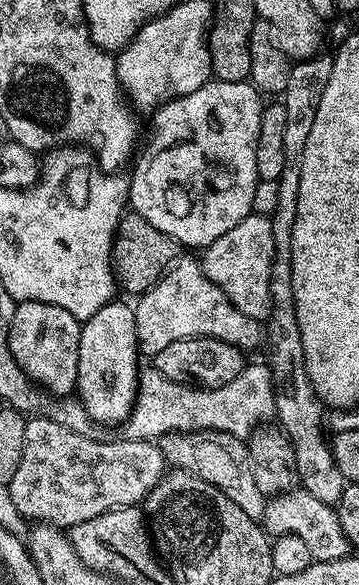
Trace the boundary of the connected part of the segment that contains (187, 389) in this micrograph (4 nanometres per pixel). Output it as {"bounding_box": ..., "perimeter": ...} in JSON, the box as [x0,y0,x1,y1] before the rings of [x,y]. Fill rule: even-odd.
{"bounding_box":[122,364,275,441],"perimeter":[[[245,364],[238,379],[217,389],[201,389],[194,385],[174,383],[155,367],[144,367],[140,370],[132,414],[122,426],[122,437],[126,441],[147,441],[159,439],[168,433],[197,433],[209,429],[247,438],[275,412],[272,371],[267,364]]]}

